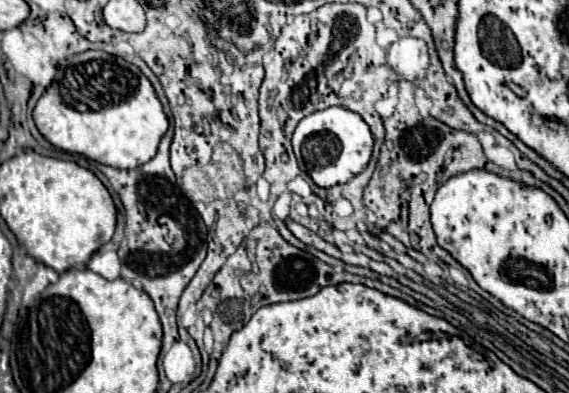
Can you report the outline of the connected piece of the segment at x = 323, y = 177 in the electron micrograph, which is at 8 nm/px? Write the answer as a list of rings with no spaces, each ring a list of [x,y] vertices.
[[[328,107],[304,117],[292,135],[292,147],[300,169],[324,189],[348,183],[354,175],[364,171],[372,155],[372,145],[370,127],[360,115],[344,107]]]

